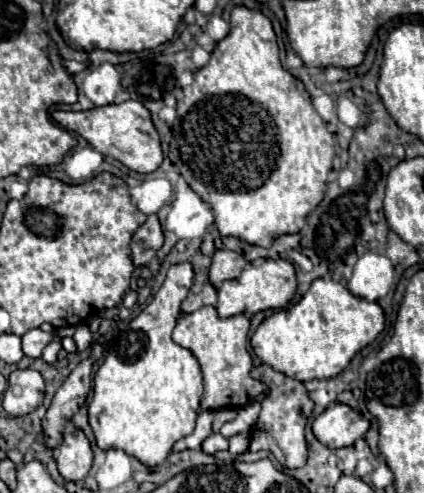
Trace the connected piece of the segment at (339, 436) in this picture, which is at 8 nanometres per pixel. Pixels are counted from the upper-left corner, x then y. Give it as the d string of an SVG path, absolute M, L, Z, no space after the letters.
M332 402L312 424L316 438L328 448L346 448L362 438L370 428L370 422L346 404Z

